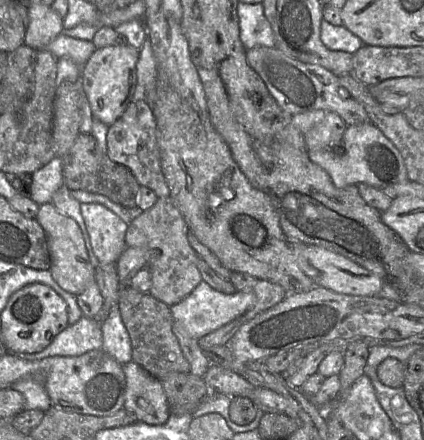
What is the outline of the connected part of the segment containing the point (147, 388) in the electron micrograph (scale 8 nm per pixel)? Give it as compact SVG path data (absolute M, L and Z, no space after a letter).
M134 361L122 365L122 369L126 379L123 409L133 413L137 422L164 424L170 412L160 380Z

